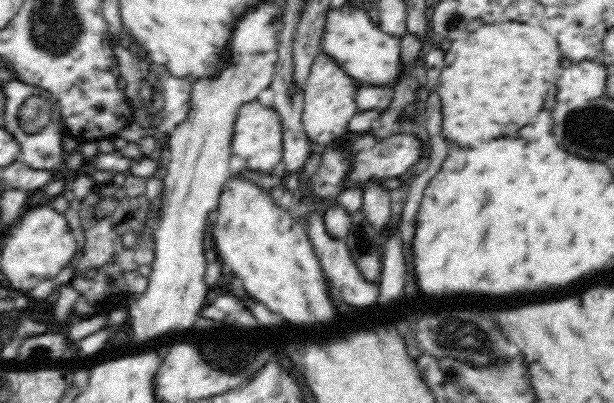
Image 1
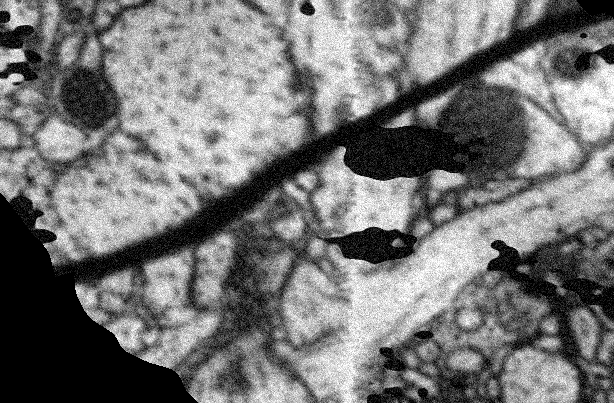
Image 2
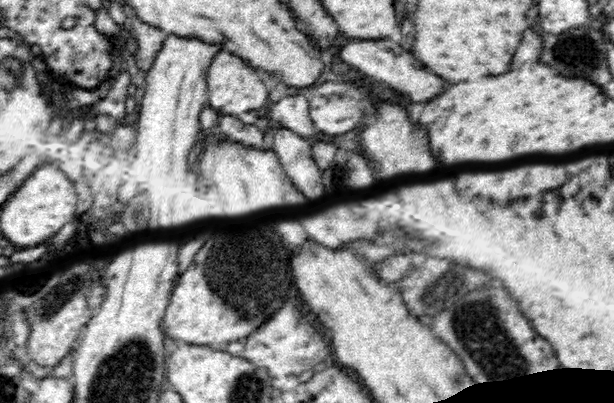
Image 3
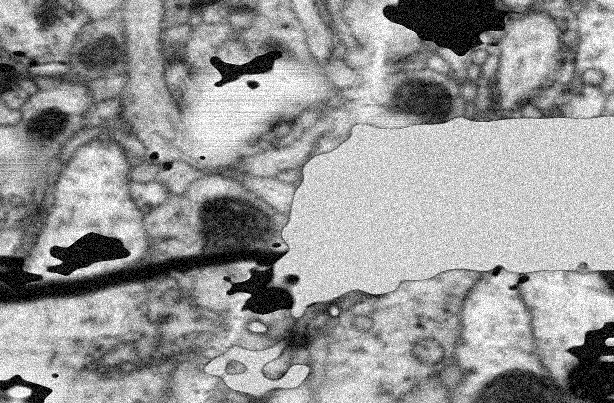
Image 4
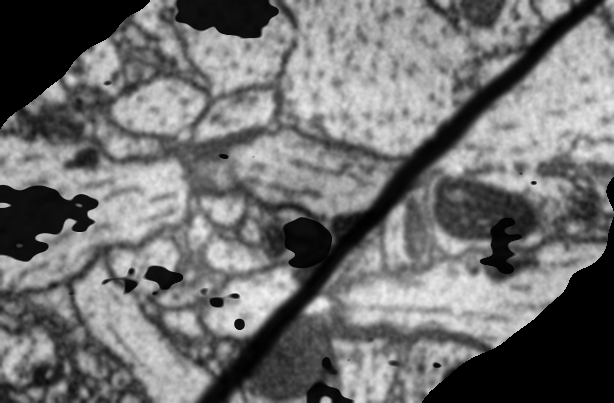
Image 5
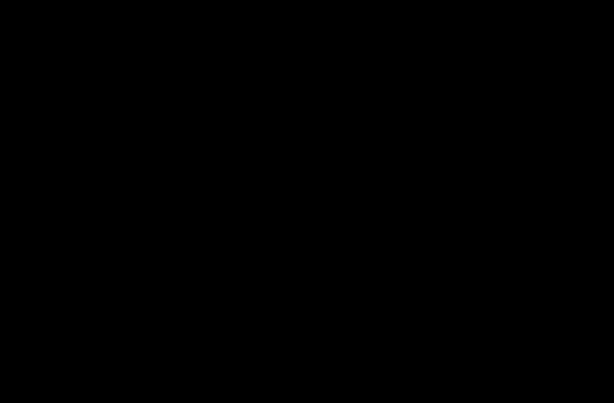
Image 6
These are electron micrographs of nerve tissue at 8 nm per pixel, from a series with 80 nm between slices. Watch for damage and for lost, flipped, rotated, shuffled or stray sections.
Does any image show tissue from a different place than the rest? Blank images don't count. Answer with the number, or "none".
4

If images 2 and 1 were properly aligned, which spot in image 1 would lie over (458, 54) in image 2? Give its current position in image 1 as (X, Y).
(361, 368)

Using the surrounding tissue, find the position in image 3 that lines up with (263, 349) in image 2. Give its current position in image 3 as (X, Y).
(232, 22)

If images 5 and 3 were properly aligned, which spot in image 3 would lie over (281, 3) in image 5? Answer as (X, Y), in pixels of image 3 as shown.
(524, 43)

